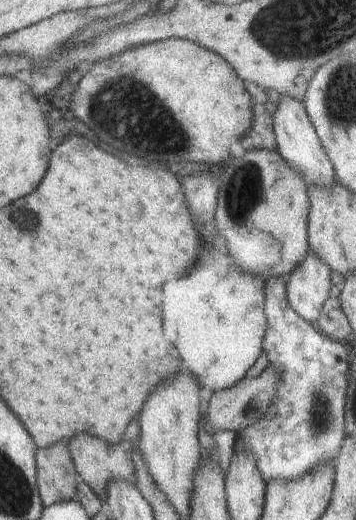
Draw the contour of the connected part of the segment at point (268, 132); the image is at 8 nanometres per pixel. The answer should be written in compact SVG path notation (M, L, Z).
M254 101L254 119L251 123L251 129L239 139L241 147L245 151L263 147L274 151L275 148L275 127L273 125L272 115L265 109L265 105Z

